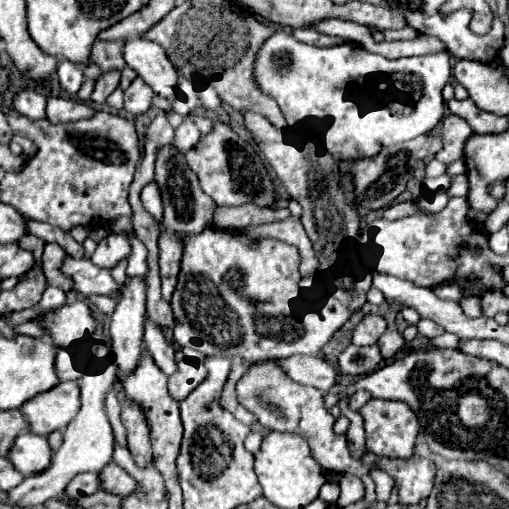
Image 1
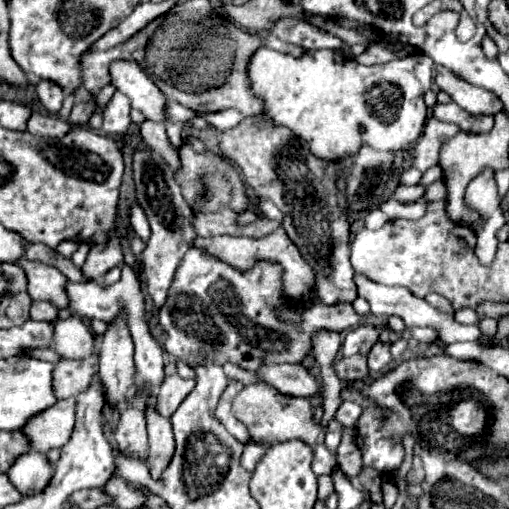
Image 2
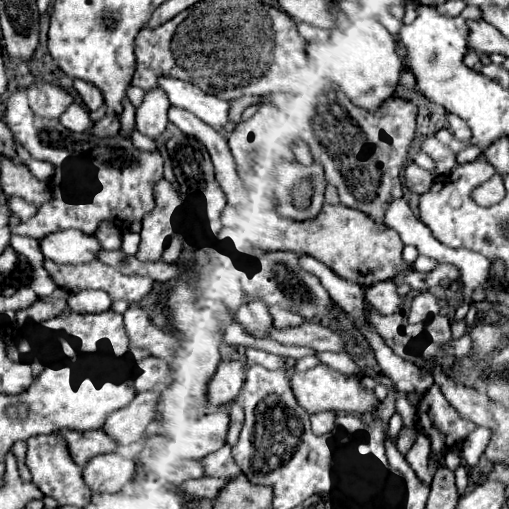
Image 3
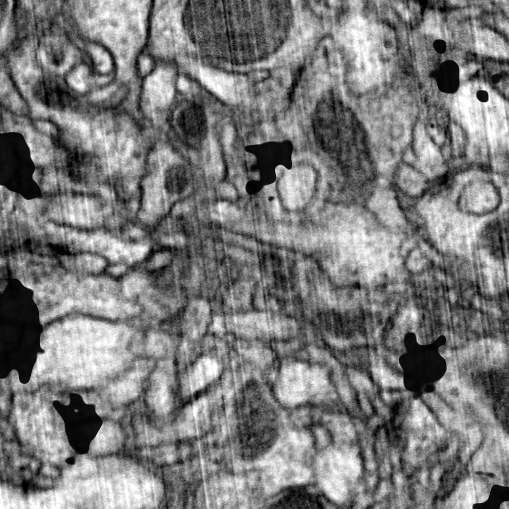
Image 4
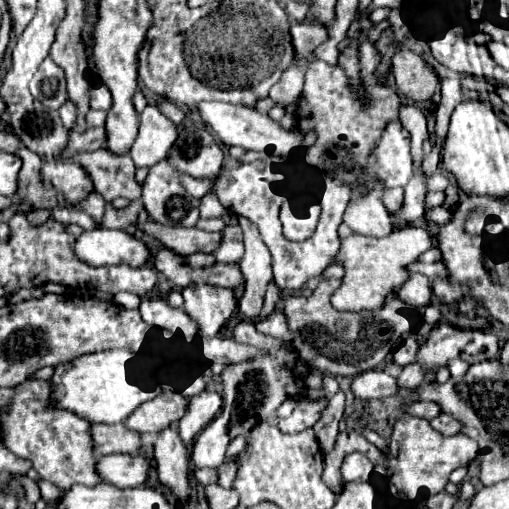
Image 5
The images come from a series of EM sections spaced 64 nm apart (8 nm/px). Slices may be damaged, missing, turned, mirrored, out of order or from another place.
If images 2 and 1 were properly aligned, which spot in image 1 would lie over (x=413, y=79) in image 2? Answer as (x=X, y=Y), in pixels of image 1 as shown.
(x=433, y=73)

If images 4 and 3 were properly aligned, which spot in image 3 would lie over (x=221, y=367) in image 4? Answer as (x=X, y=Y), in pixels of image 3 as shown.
(x=240, y=378)

